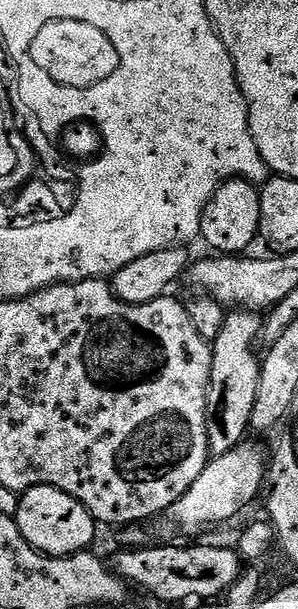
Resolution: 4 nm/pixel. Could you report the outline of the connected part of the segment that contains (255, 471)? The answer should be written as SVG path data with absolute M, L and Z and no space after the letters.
M241 443L226 455L212 457L208 466L194 479L194 487L178 499L170 510L172 521L185 533L185 538L196 539L207 525L220 525L231 517L236 517L256 496L261 496L266 476L266 453L256 445Z

